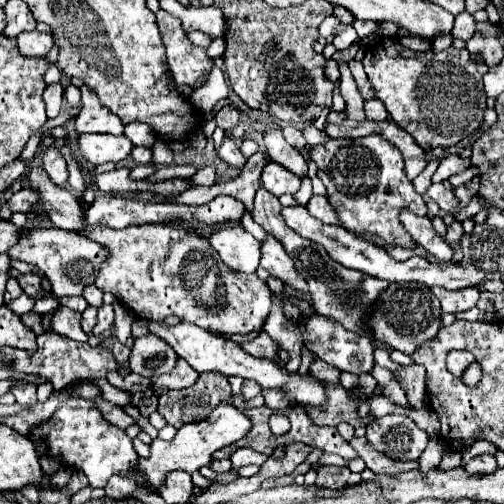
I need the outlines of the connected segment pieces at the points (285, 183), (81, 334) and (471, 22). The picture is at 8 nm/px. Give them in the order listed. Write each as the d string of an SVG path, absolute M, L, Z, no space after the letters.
M270 162L262 170L262 186L274 196L282 196L286 192L296 194L300 188L300 178L296 174L290 174L284 166Z
M60 306L50 320L50 326L54 332L76 340L76 342L88 342L88 334L80 328L80 312L74 312L66 306Z
M460 12L454 20L454 30L452 30L452 36L454 38L460 38L460 40L470 40L476 32L476 20L472 14L468 12Z

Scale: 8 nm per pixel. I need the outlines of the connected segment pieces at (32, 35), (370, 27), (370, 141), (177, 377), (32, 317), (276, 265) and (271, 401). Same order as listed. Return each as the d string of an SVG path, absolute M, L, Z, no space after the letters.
M38 30L34 32L24 32L16 38L18 42L18 52L26 58L40 58L40 56L46 56L54 44L52 36L50 34L42 34Z
M354 18L354 24L352 26L355 28L359 38L363 38L369 35L374 29L376 29L379 25L376 22L372 21L363 21Z
M364 136L364 138L358 138L358 140L328 140L326 144L312 146L308 154L310 154L310 160L316 162L318 178L324 182L324 186L328 190L328 194L326 194L328 202L334 208L340 224L346 230L350 230L352 234L378 236L390 246L402 246L402 248L410 248L410 250L414 250L418 246L412 240L412 236L408 234L408 230L402 226L398 216L400 216L402 210L410 210L412 214L426 216L426 204L424 204L422 196L414 190L412 182L406 178L402 154L396 146L392 146L382 136Z
M178 360L172 372L162 374L158 378L150 378L150 390L158 392L158 390L170 390L170 388L188 388L196 382L196 378L198 378L198 372L190 370L186 362Z
M26 312L22 314L22 322L34 332L34 334L44 334L44 326L42 326L42 314L36 314L36 312Z
M270 234L266 236L266 240L262 242L262 260L260 266L266 268L272 276L284 280L284 282L294 282L294 292L296 294L306 294L308 292L308 284L302 280L302 276L296 272L292 258L286 254L286 250L282 250L282 244L278 240L274 240Z
M262 389L262 395L265 399L265 405L270 409L279 410L289 406L288 399L285 396L283 398L282 392L278 392L278 390Z

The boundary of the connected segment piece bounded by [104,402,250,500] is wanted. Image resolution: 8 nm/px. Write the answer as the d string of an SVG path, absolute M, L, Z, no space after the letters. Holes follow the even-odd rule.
M220 404L208 420L202 420L202 422L194 422L194 424L186 424L182 426L176 436L172 440L160 440L156 438L150 446L150 458L140 458L134 466L134 470L126 476L120 476L120 474L114 474L108 484L104 488L106 496L110 496L112 500L126 500L126 498L132 498L132 492L136 490L148 490L148 492L158 492L162 488L162 482L166 480L166 474L174 472L174 470L182 470L182 472L198 472L202 466L208 466L210 464L210 456L224 448L224 446L230 446L234 444L236 440L240 440L242 436L246 436L250 430L250 420L240 412L240 410L234 410L234 406L228 406L228 404ZM142 476L146 478L146 484L140 484L136 478Z

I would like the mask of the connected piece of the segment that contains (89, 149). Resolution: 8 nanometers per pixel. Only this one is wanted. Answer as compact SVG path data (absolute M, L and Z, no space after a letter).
M78 134L76 140L86 162L94 166L104 162L120 162L130 154L134 146L126 136L112 134Z

